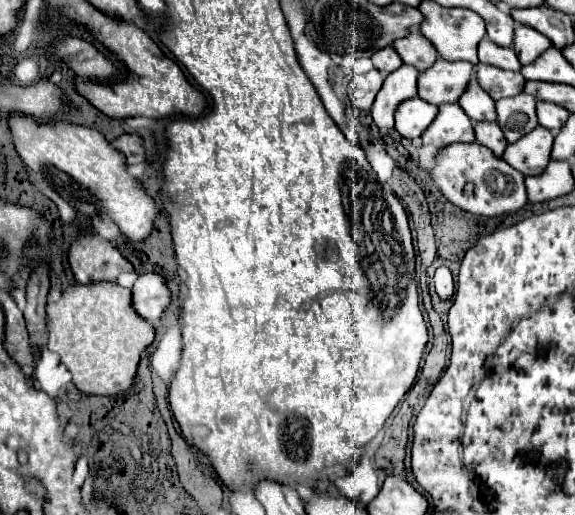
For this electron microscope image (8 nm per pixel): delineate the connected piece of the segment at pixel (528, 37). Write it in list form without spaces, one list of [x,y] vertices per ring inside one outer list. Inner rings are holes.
[[[520,25],[516,27],[514,31],[514,51],[516,51],[516,57],[520,59],[522,65],[526,63],[532,63],[542,51],[546,51],[550,47],[550,39],[544,37],[542,33],[534,31],[532,27],[528,25]]]

